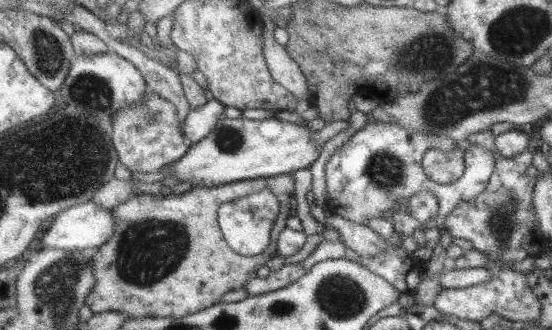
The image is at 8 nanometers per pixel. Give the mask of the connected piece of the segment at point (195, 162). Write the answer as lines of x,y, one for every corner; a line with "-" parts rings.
281,115
260,121
245,117
222,117
208,138
195,144
186,157
180,162
166,166
172,170
169,176
176,177
180,182
190,181
193,187
220,187
235,181
276,177
294,173
301,169
310,169
312,163
320,156
322,147
314,143
310,131
301,124
285,122

